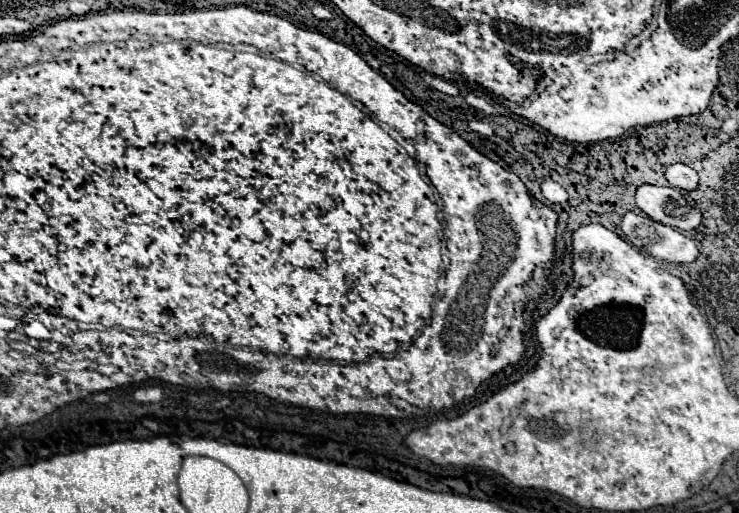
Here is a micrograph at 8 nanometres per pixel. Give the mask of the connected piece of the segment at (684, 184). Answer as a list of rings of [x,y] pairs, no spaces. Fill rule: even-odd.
[[[670,164],[666,168],[666,180],[674,188],[680,188],[680,190],[686,190],[686,192],[696,190],[696,186],[698,186],[698,174],[696,174],[696,170],[692,170],[686,164]]]

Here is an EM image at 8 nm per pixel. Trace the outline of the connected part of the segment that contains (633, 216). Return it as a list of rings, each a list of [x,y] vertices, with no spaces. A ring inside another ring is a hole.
[[[626,212],[622,216],[620,228],[624,236],[632,242],[632,246],[648,252],[658,260],[686,264],[698,258],[698,248],[692,238],[684,236],[676,228],[654,222],[646,214]]]

